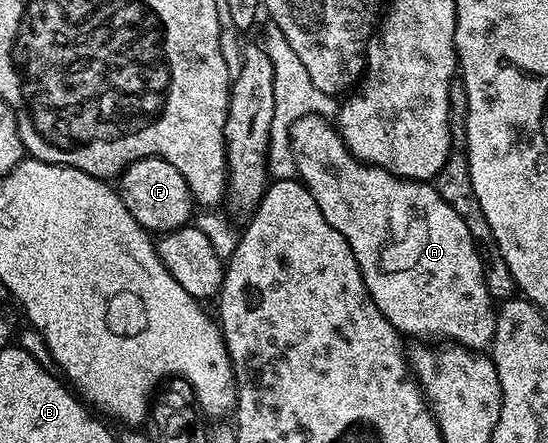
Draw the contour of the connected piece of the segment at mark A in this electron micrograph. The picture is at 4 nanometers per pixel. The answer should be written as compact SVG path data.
M310 113L293 123L291 144L293 157L296 160L296 172L299 180L303 181L304 186L310 191L310 195L314 195L314 199L318 203L318 211L322 211L322 215L326 215L326 223L330 223L330 227L334 227L334 231L338 231L338 235L342 235L346 239L346 243L350 243L350 251L362 271L362 279L366 283L366 291L370 291L378 311L382 311L382 315L386 315L386 319L395 327L397 333L405 338L432 339L428 337L441 337L444 340L441 342L444 343L455 343L463 345L466 349L477 351L487 350L492 344L492 336L496 330L494 298L486 291L482 254L476 244L476 238L472 236L470 227L466 227L462 215L458 215L458 211L454 211L454 207L450 207L450 203L446 203L446 199L442 199L442 195L438 195L435 184L422 181L407 181L404 177L396 177L390 171L379 169L377 165L370 165L360 161L346 147L346 143L340 137L339 128L333 122L331 125L328 120L327 116L320 113Z

